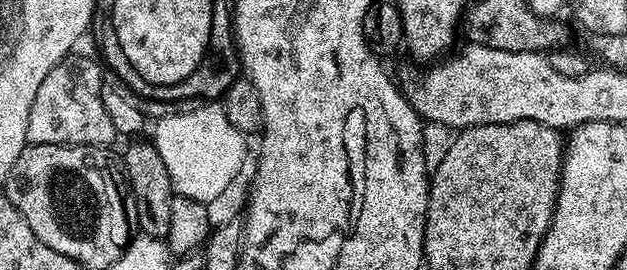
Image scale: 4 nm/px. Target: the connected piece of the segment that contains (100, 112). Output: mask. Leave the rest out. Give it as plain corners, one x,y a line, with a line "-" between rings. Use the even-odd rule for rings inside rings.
77,56
66,57
52,69
47,79
43,79
43,83
39,83
39,91
35,91
35,103
31,103
31,115
27,119
28,144
109,147
113,140
118,140
101,98
102,66
97,66
89,57

